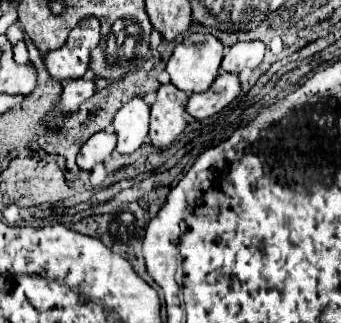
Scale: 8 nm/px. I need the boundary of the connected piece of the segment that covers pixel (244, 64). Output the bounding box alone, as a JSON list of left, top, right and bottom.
[220,42,264,74]

